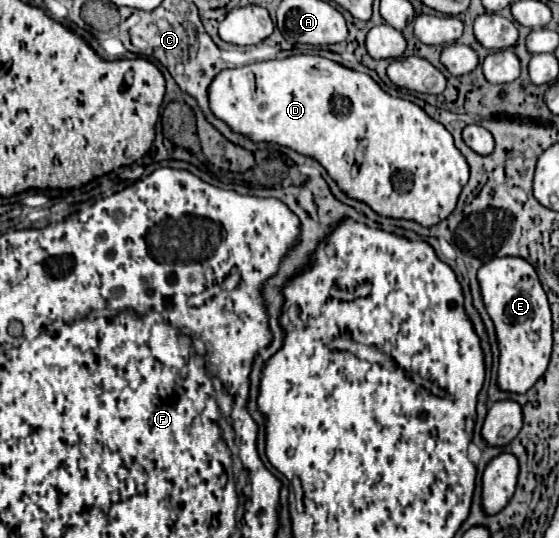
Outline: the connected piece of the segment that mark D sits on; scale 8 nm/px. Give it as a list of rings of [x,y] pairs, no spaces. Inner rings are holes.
[[[292,55],[286,57],[286,59],[276,59],[276,61],[260,61],[260,63],[252,63],[252,65],[246,65],[246,67],[234,67],[234,69],[224,69],[220,71],[212,83],[208,85],[208,103],[210,103],[210,111],[222,119],[234,133],[238,135],[244,135],[246,139],[254,141],[254,143],[276,143],[276,145],[282,145],[282,147],[290,147],[306,157],[312,157],[316,159],[326,171],[328,175],[338,183],[338,187],[350,195],[352,199],[356,201],[362,201],[366,203],[368,207],[372,207],[372,211],[376,211],[378,215],[382,217],[392,217],[392,219],[408,219],[408,221],[416,221],[424,227],[432,227],[436,223],[440,223],[442,219],[446,219],[452,209],[456,207],[456,201],[460,197],[460,191],[462,187],[468,183],[468,163],[466,159],[462,157],[462,153],[456,149],[454,145],[454,139],[452,135],[446,131],[444,125],[440,125],[438,121],[434,121],[432,117],[428,117],[418,105],[414,105],[412,101],[404,101],[404,99],[398,99],[398,97],[392,97],[388,95],[386,91],[382,91],[378,87],[378,83],[366,75],[366,73],[358,73],[358,71],[352,71],[348,67],[342,67],[340,63],[334,63],[326,57],[319,55]],[[354,153],[362,153],[362,161],[358,165],[358,175],[356,177],[350,177],[350,167],[354,165]]]

